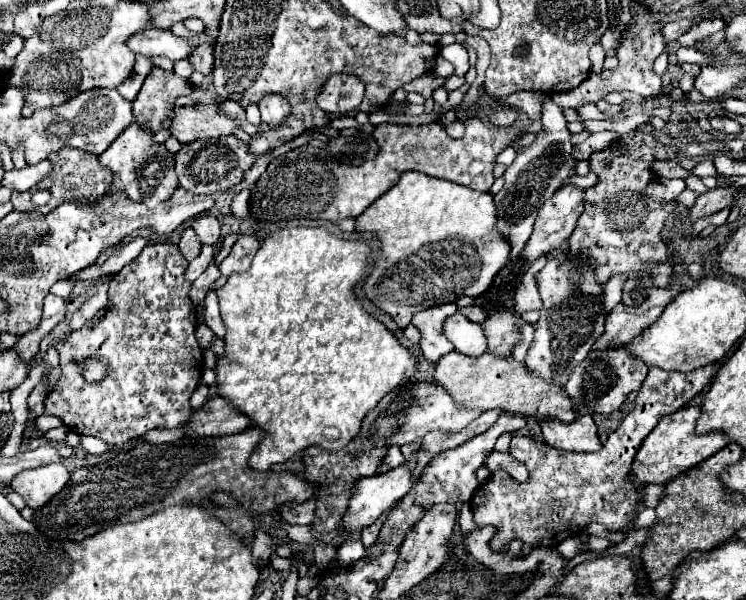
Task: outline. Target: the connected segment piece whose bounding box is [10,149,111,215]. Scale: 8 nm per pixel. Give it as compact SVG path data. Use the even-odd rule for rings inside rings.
M61 149L57 153L51 153L49 163L53 166L52 173L49 177L45 177L41 183L33 186L29 191L21 192L13 190L11 195L11 203L15 210L21 212L41 211L43 215L47 215L59 205L66 202L85 202L97 201L95 197L103 197L111 185L111 175L109 171L99 167L99 159L93 153L85 153L79 149ZM37 190L48 190L51 193L50 201L47 205L39 208L31 203L31 195ZM17 197L21 197L21 205L17 205Z

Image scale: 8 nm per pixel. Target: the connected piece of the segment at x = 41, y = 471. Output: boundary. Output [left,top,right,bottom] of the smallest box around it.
[11,463,71,509]

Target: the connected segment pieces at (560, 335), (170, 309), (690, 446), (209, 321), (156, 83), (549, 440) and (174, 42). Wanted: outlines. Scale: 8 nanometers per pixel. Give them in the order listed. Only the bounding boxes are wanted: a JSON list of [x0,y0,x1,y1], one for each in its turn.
[[525,255,605,387],[45,243,203,445],[629,407,729,485],[201,291,225,337],[133,69,191,131],[541,415,601,451],[127,27,189,61]]

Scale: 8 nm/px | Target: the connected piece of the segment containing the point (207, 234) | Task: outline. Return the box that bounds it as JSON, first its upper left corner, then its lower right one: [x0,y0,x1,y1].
[191,215,221,247]

